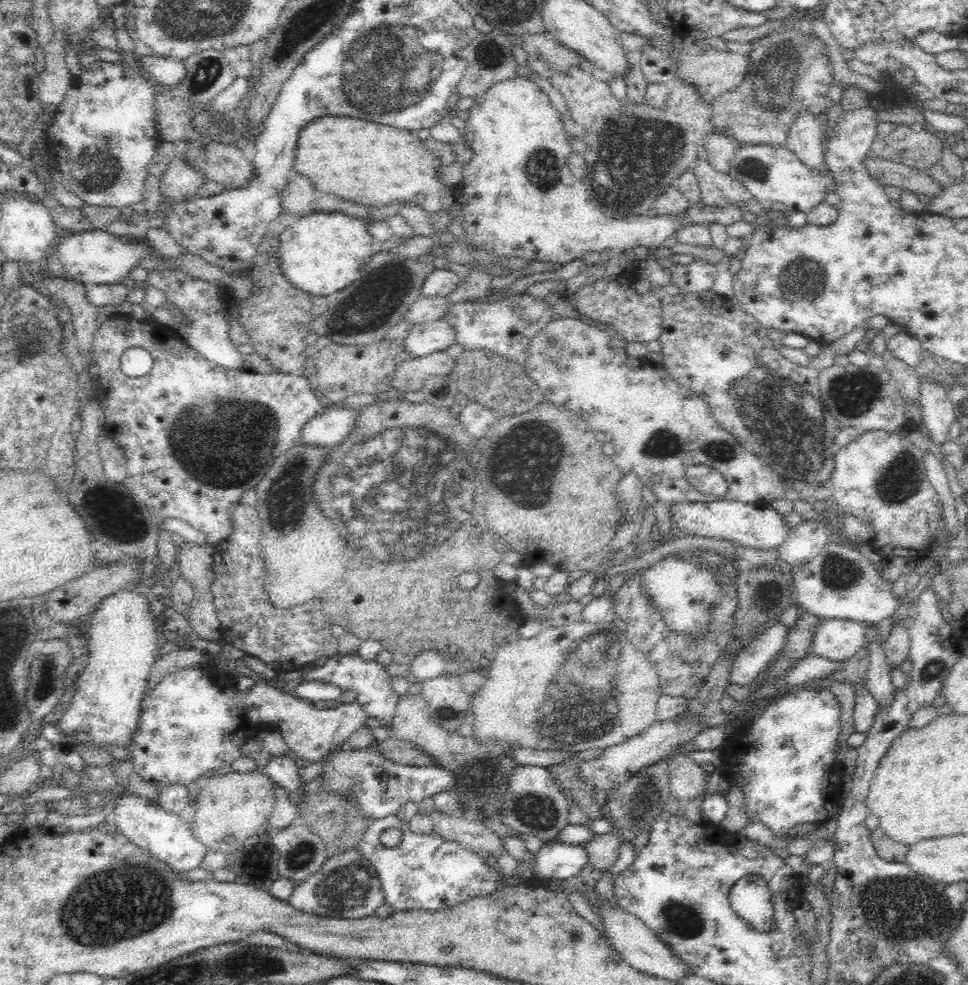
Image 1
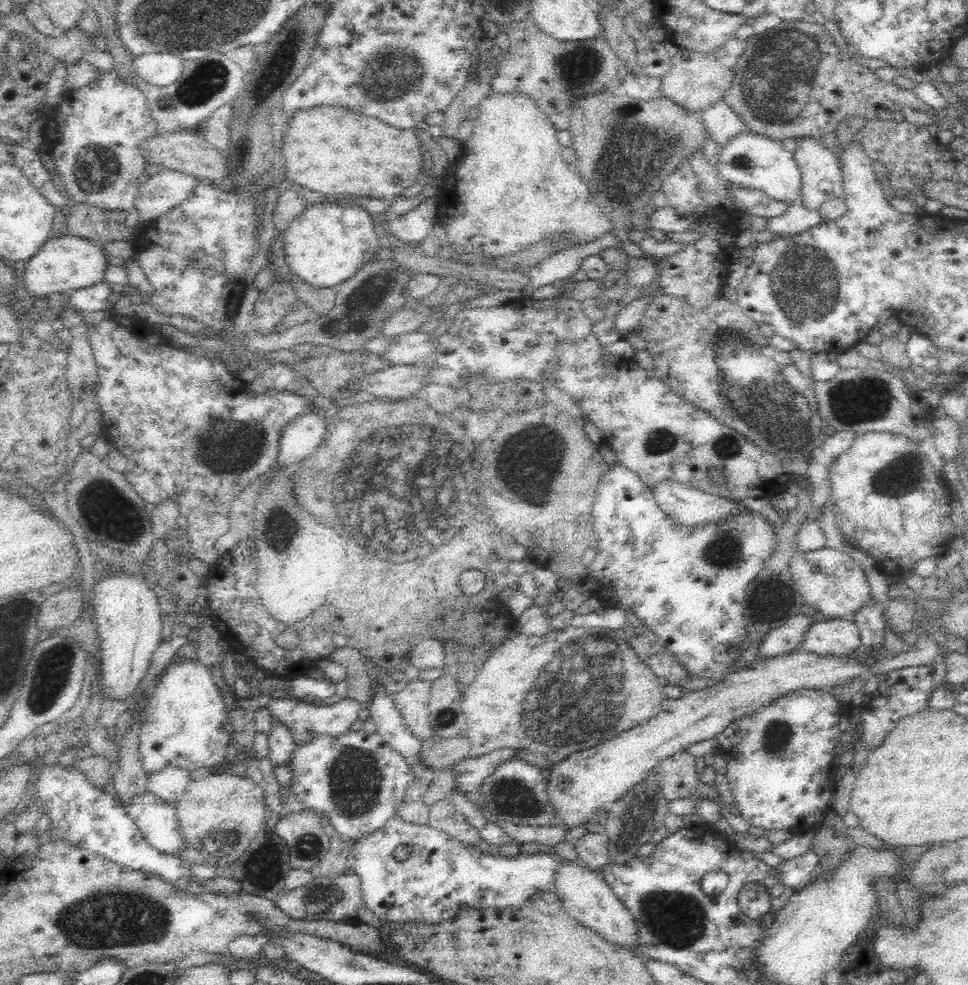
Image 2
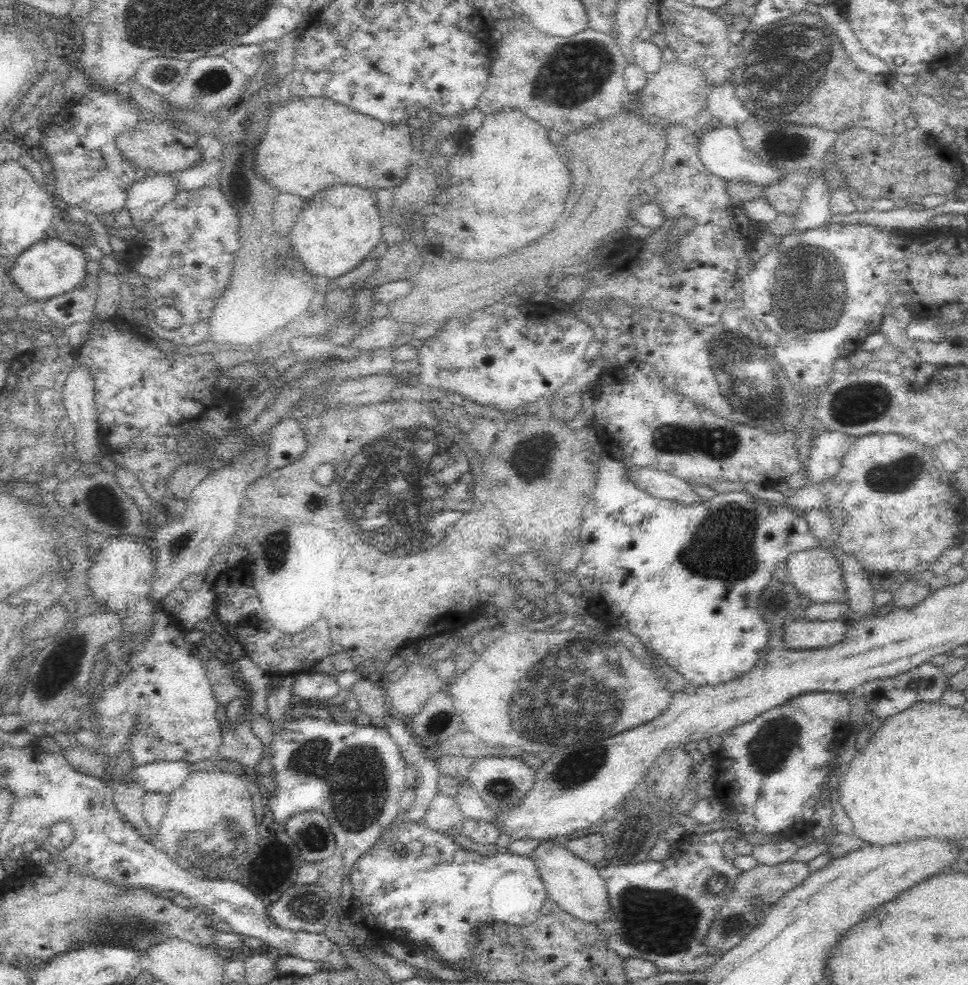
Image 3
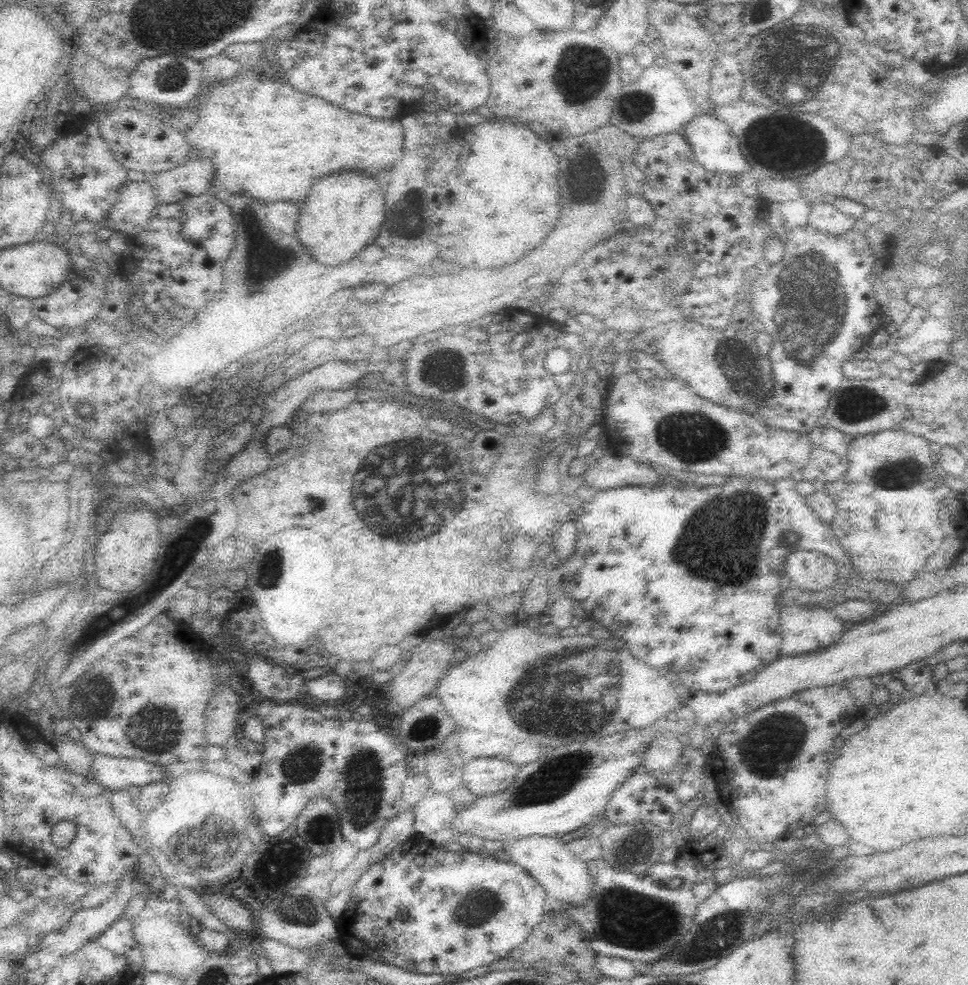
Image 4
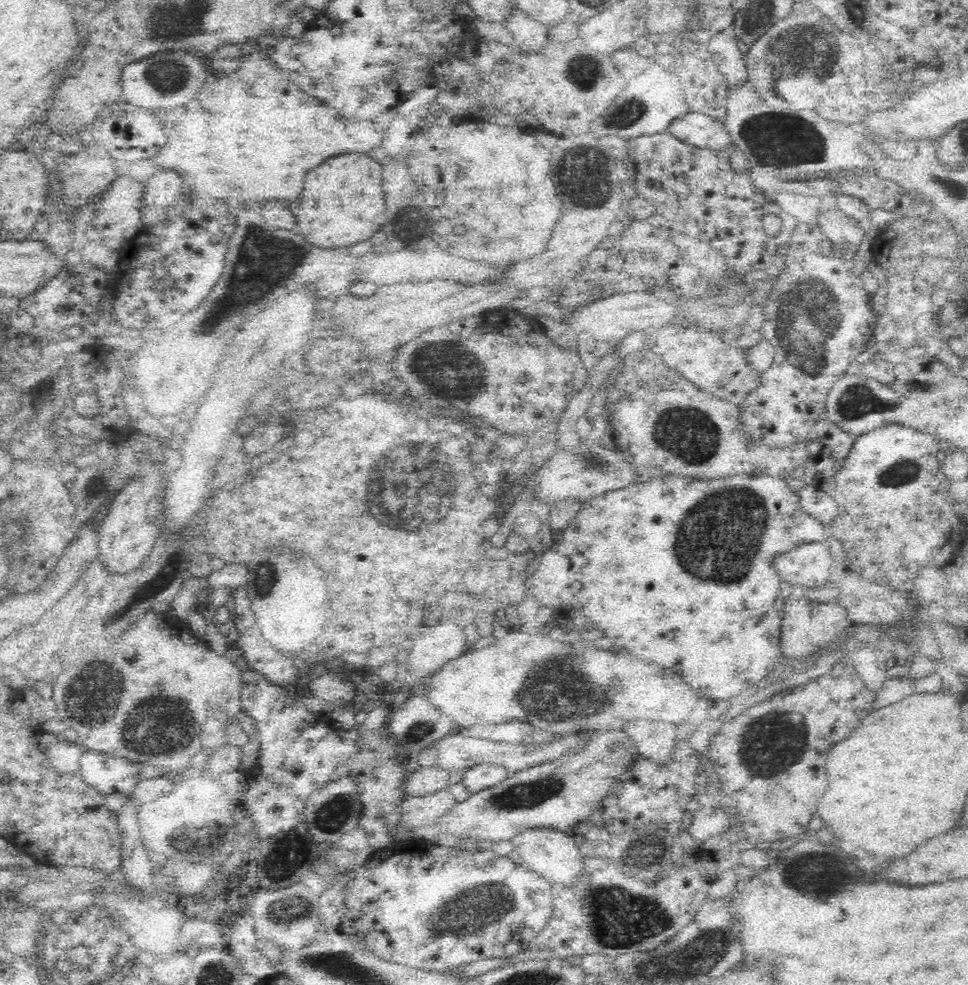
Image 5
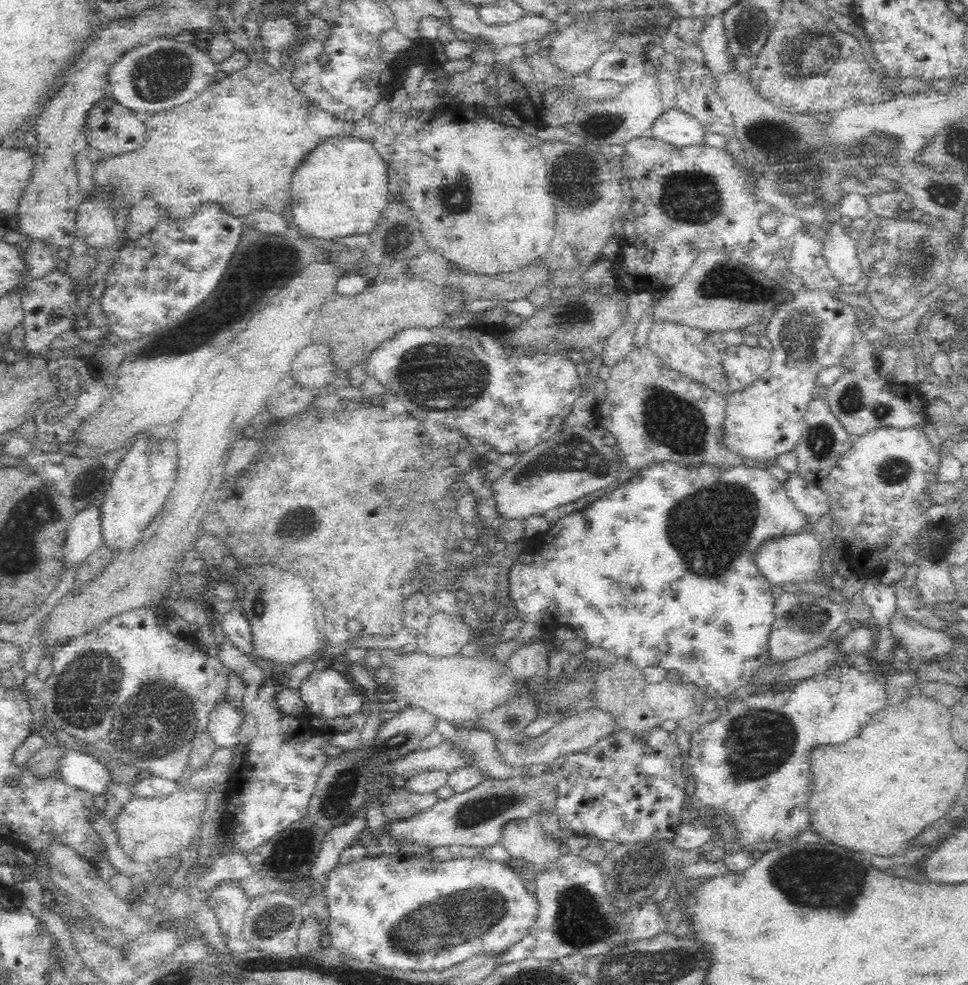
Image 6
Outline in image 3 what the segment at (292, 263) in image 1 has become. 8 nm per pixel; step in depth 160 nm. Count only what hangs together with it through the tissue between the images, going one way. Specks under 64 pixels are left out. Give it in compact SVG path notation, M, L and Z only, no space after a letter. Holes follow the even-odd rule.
M338 184L312 196L308 208L304 208L298 216L296 226L287 236L310 274L336 278L338 274L354 270L364 258L373 259L381 250L381 236L386 222L368 190Z

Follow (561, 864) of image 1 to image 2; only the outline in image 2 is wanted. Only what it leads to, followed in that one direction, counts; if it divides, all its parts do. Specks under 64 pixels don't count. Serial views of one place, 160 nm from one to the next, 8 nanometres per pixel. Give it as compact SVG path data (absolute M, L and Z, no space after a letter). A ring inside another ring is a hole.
M394 816L374 834L366 836L350 849L346 870L360 881L362 903L378 919L391 924L436 925L453 921L461 909L523 909L534 895L551 889L554 872L561 858L552 854L519 853L516 856L490 855L478 848L464 845L444 832L427 824L408 823ZM399 845L412 845L412 853L405 861L398 861L392 854Z

